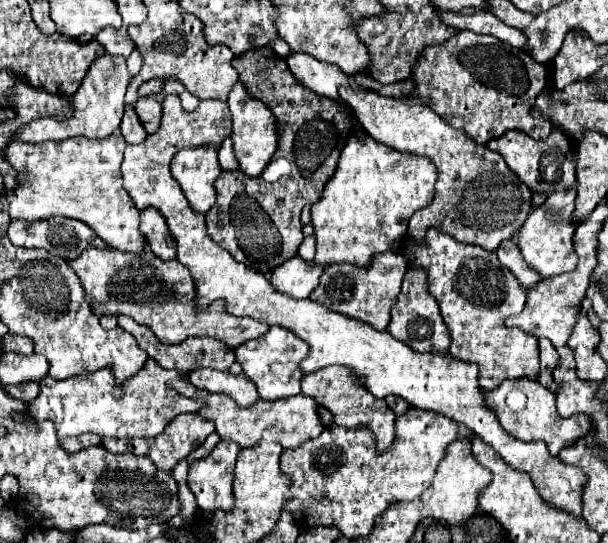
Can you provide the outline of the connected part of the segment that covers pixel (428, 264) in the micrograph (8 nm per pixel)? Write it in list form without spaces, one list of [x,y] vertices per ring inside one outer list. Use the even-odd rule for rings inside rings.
[[[430,228],[422,244],[412,246],[404,240],[402,254],[412,266],[422,266],[428,272],[428,278],[432,280],[432,296],[438,300],[442,318],[452,334],[450,354],[456,360],[474,362],[478,366],[482,390],[494,390],[508,378],[536,380],[540,374],[538,340],[522,330],[512,334],[504,324],[508,316],[524,310],[528,290],[520,288],[520,282],[504,264],[500,264],[496,252],[462,244],[452,236]]]

